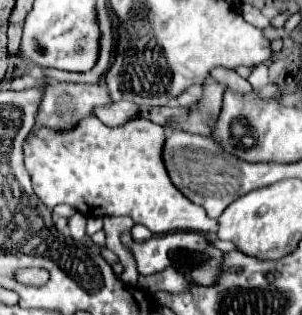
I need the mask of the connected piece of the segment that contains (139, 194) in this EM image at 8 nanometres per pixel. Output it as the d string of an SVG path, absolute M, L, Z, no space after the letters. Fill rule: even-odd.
M87 117L87 121L83 119L71 131L55 133L47 127L39 129L23 145L25 167L33 179L37 197L47 207L67 203L85 217L127 215L153 233L217 231L219 223L209 219L203 207L191 203L169 181L161 161L163 141L165 127L147 119L133 119L111 129L97 117Z

